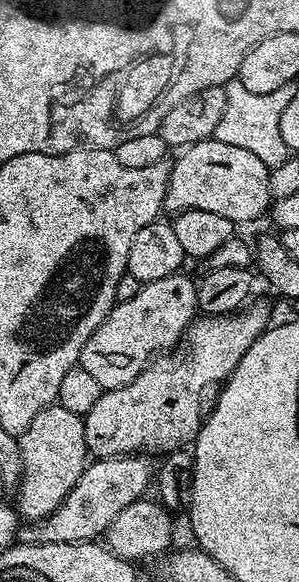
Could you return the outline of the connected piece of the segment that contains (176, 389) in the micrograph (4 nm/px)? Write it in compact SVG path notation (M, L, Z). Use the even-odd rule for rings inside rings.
M247 305L232 314L195 317L184 335L181 349L155 357L150 365L143 368L140 376L132 380L132 384L103 392L100 400L96 400L95 406L84 415L87 451L95 459L100 459L120 458L124 454L137 454L142 451L150 456L154 456L154 453L162 456L169 451L189 447L197 438L206 417L214 410L219 392L236 364L240 364L244 352L248 352L248 348L252 348L256 339L271 325L269 308L254 305Z

